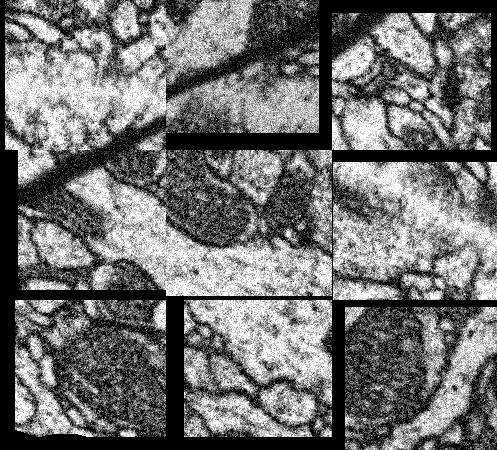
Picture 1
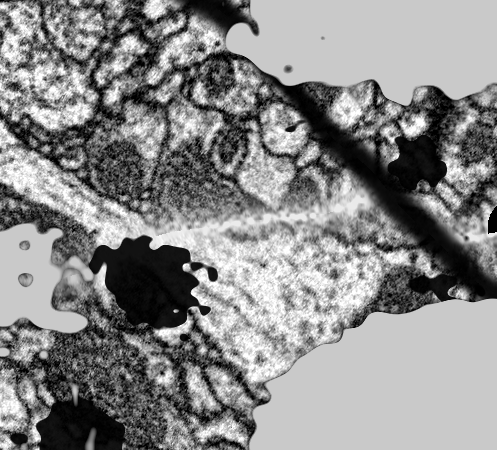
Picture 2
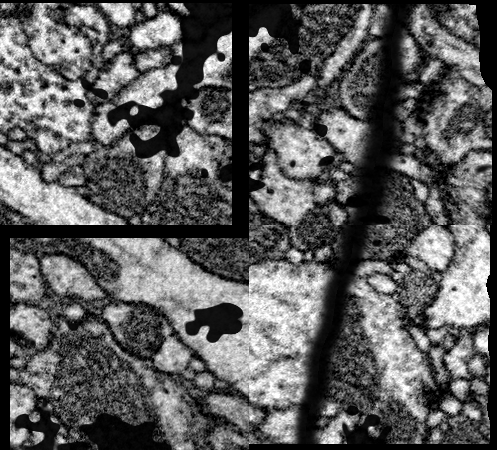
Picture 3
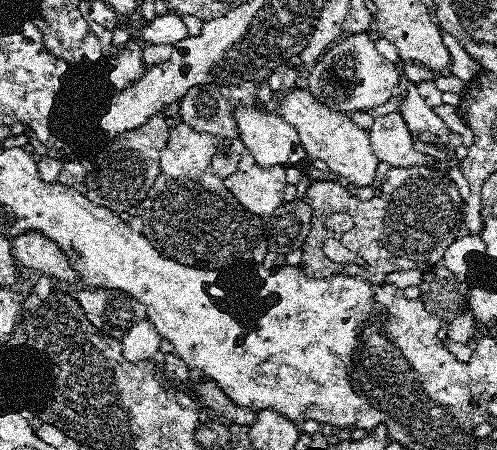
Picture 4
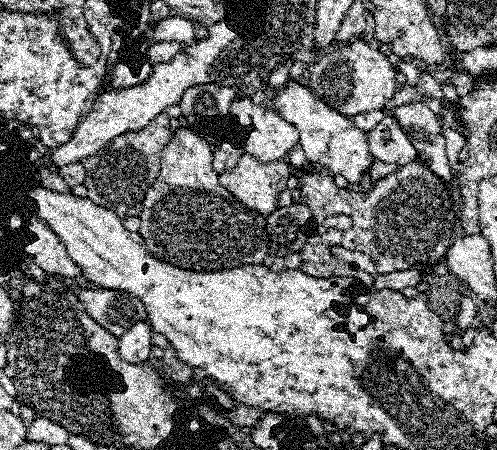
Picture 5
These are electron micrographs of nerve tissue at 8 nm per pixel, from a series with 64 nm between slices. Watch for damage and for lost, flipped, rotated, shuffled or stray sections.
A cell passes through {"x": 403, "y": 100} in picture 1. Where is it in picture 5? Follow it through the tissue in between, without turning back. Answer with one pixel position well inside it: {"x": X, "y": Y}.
{"x": 427, "y": 86}

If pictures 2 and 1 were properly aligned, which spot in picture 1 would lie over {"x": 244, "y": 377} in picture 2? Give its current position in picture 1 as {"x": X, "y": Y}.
{"x": 246, "y": 366}

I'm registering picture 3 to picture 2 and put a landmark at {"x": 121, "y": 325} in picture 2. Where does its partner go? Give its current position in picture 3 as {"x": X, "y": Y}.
{"x": 128, "y": 356}

